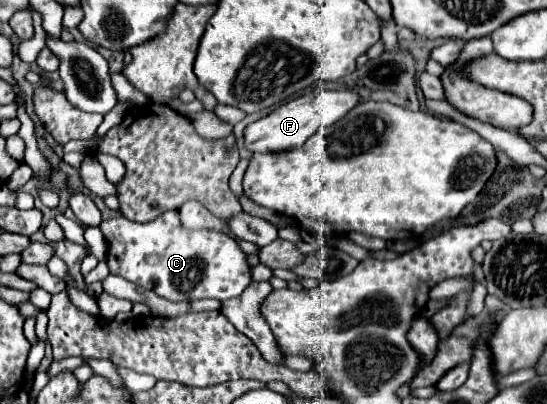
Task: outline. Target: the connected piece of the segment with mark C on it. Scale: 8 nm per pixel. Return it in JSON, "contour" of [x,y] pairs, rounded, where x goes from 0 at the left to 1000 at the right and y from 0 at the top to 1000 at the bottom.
{"contour":[[[307,520],[263,554],[216,535],[186,545],[183,564],[197,604],[194,653],[201,678],[282,718],[311,748],[347,748],[347,738],[417,743],[439,733],[461,698],[453,639],[428,589],[395,569],[344,569],[333,559],[325,520]]]}

